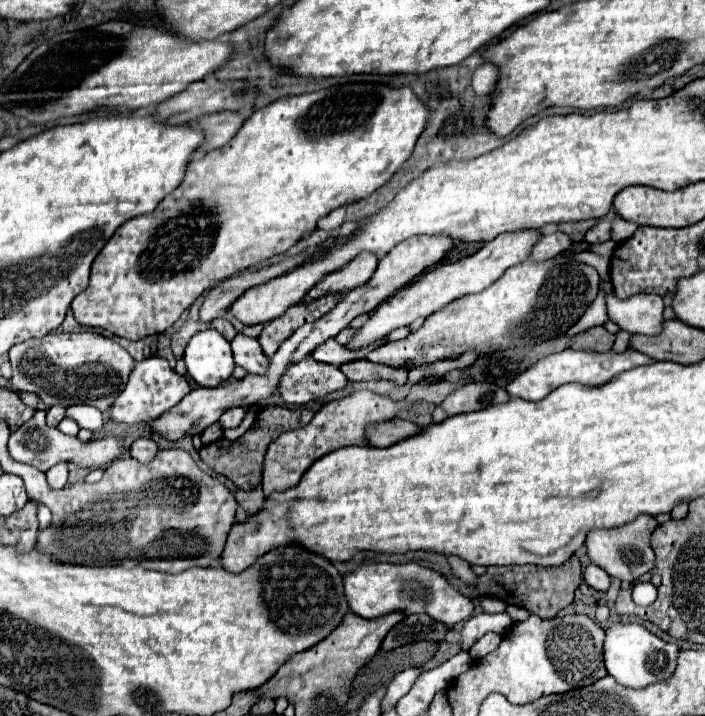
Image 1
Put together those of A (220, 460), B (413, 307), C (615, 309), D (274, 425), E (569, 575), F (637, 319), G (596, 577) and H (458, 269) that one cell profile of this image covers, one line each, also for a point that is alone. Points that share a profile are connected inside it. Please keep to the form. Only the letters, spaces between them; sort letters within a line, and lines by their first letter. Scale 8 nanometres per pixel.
A D
B H
C F
E
G

